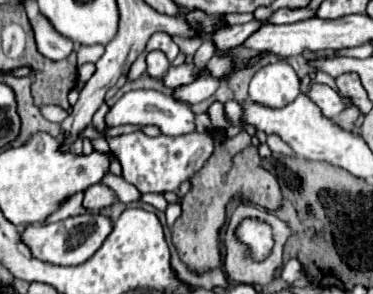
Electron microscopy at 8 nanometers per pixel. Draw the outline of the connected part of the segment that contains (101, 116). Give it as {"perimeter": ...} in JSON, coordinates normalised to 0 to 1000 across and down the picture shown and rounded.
{"perimeter":[[[279,350],[279,357],[273,357],[273,364],[257,378],[252,412],[247,412],[252,439],[257,439],[257,446],[268,446],[268,452],[279,452],[284,439],[295,439],[295,432],[284,432],[284,378],[295,378],[295,364]]]}

